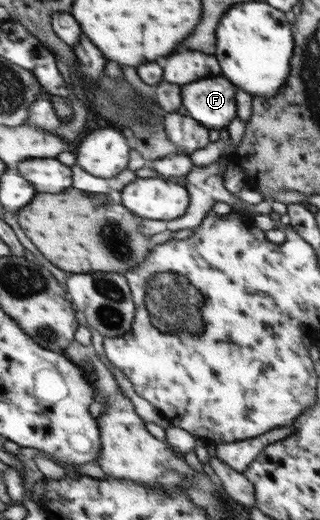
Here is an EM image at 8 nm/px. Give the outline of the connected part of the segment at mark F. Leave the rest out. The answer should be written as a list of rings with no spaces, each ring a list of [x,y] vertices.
[[[223,75],[183,87],[185,111],[209,129],[229,128],[238,116],[236,95],[236,85]]]

